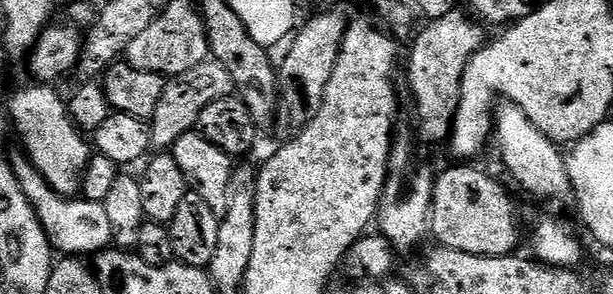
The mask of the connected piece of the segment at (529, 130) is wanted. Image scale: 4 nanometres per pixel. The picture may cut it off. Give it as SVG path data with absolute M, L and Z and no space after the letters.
M502 103L496 109L496 143L502 147L502 161L510 168L511 173L520 184L538 195L543 193L546 197L571 196L570 176L566 159L555 142L548 140L541 131L534 126L519 105Z

